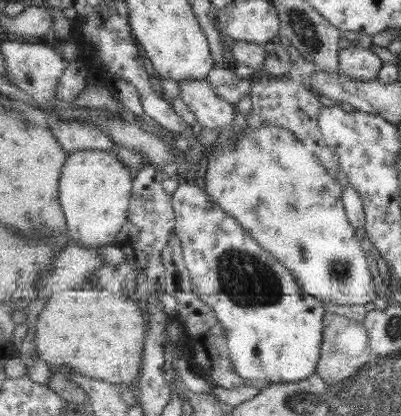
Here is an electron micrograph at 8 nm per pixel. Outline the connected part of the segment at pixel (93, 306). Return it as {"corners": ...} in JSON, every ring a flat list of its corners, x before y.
{"corners":[[75,289,56,293,56,296,52,296,47,302,39,312,35,324,34,345,40,359,54,368,76,370,84,376,112,384,130,386,140,380,148,322,144,322,144,316,140,312,141,304,136,304,134,297,116,296,104,289,82,290,80,308,80,290]]}

